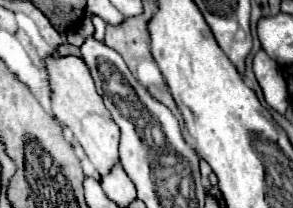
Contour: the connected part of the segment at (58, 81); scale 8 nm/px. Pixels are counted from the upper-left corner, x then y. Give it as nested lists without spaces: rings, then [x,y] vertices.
[[[56,50],[46,56],[46,70],[50,74],[48,88],[50,88],[50,102],[54,116],[74,132],[74,138],[84,148],[86,156],[94,164],[100,174],[106,174],[112,164],[118,162],[118,140],[120,130],[114,124],[110,112],[106,110],[102,98],[98,96],[90,70],[86,68],[84,60],[78,56],[60,56]]]

